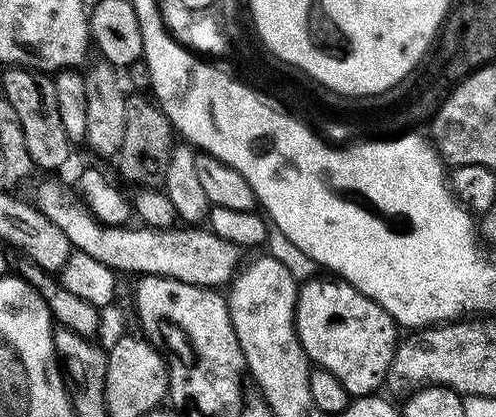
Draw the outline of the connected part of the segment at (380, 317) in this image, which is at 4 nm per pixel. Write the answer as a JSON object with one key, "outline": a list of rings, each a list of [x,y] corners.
{"outline":[[[341,279],[330,280],[334,281],[305,282],[303,280],[301,282],[300,288],[298,290],[298,302],[294,308],[294,326],[298,332],[298,338],[302,344],[302,350],[306,352],[307,358],[309,358],[309,360],[313,362],[317,368],[326,369],[332,375],[336,375],[336,379],[340,379],[342,384],[349,388],[351,398],[357,399],[359,397],[369,397],[371,395],[377,394],[379,390],[381,390],[378,388],[381,387],[382,380],[385,382],[390,376],[390,364],[394,358],[394,350],[398,348],[398,343],[400,340],[400,329],[396,324],[394,317],[392,315],[388,315],[388,311],[384,311],[384,307],[380,307],[377,303],[375,303],[375,301],[368,299],[368,295],[364,295],[359,291],[359,289],[348,284],[347,281],[343,281]]]}

